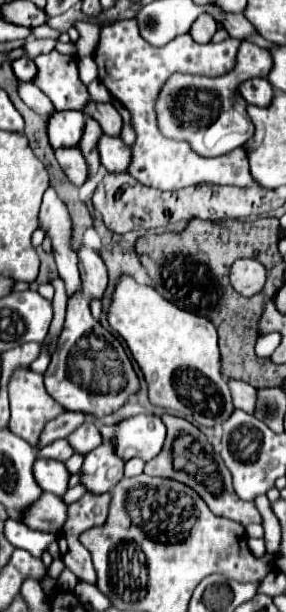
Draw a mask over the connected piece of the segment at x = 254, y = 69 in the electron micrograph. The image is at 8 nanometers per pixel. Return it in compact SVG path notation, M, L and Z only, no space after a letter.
M241 42L237 50L235 68L223 76L191 76L173 74L163 86L155 102L157 126L165 138L187 142L199 156L221 156L243 146L253 136L253 124L245 112L247 102L237 94L237 86L243 80L263 76L269 72L269 52L251 42Z

